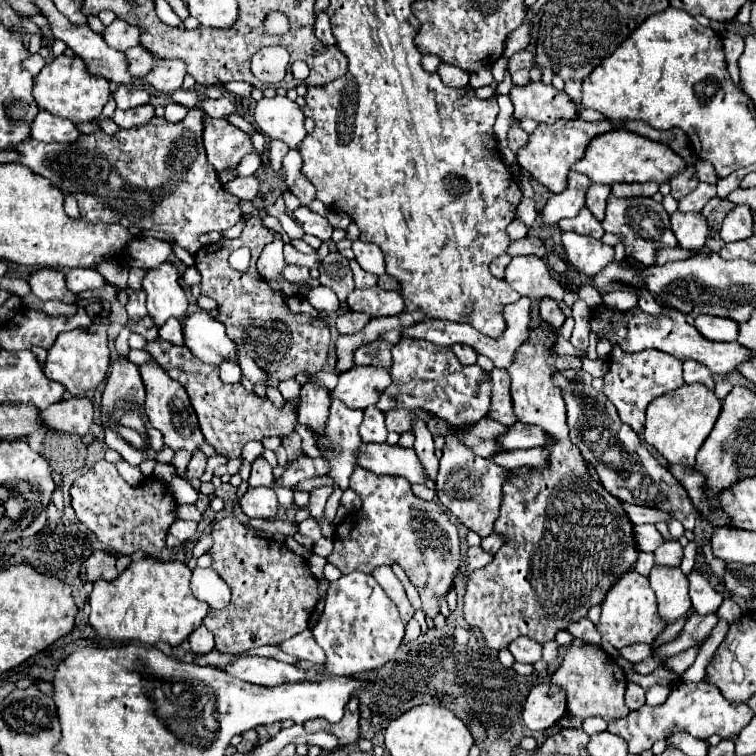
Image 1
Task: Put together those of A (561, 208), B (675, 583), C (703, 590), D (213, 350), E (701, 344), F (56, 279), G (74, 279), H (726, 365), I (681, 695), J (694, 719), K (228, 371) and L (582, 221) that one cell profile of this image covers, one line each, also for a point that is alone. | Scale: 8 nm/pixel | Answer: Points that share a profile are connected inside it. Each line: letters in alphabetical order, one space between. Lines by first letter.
A
B
C
D
E H
F
G
I J
K
L

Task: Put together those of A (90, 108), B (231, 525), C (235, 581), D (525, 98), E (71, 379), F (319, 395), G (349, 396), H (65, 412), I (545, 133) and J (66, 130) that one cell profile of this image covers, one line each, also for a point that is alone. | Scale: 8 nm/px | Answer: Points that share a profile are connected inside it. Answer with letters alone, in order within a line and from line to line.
A
B C
D
E
F
G
H
I
J

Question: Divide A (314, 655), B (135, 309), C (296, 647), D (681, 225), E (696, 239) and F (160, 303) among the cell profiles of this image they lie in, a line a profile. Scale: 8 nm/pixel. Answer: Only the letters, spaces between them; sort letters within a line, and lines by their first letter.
A C
B
D E
F

